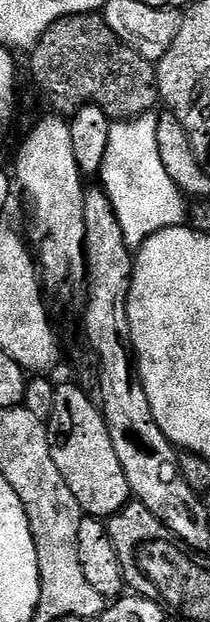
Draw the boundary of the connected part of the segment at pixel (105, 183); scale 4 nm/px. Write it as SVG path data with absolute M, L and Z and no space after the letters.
M155 111L143 112L132 120L113 123L106 158L100 167L99 183L114 206L120 236L136 250L154 234L167 228L179 228L186 220L185 197L177 188L158 154L158 122Z

